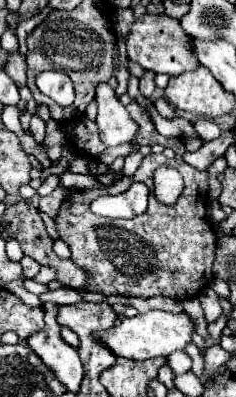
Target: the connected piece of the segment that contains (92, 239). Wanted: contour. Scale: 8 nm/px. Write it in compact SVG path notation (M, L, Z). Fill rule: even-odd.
M164 153L146 155L142 165L132 177L122 177L116 183L100 189L84 189L66 197L56 215L56 229L62 241L68 243L72 261L86 271L84 291L104 293L104 295L134 295L134 297L172 297L190 299L196 297L214 279L212 263L216 239L210 231L210 221L206 217L208 205L208 171L198 171L188 163L176 165ZM162 165L176 167L184 177L184 191L178 201L168 207L160 203L154 195L154 171ZM142 181L150 187L150 207L140 217L126 219L106 219L90 213L90 203L96 199L96 191L122 191L128 183Z

